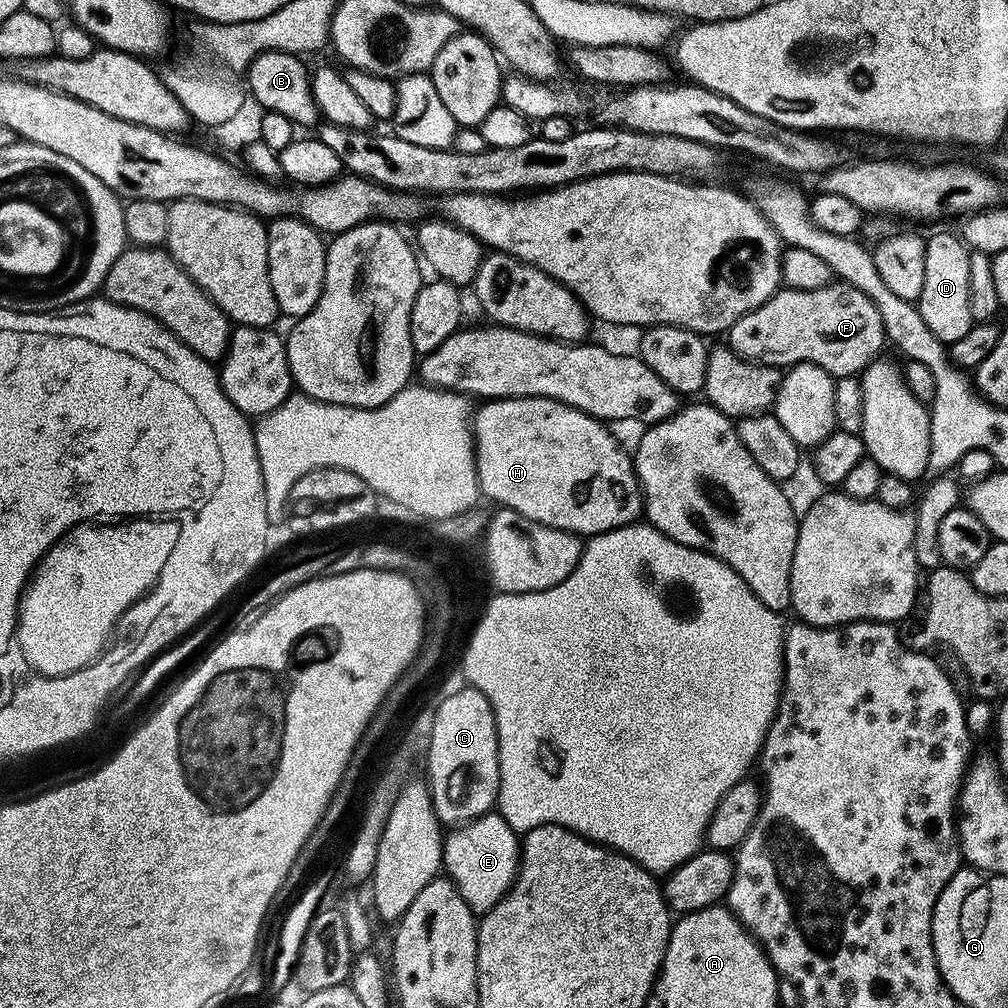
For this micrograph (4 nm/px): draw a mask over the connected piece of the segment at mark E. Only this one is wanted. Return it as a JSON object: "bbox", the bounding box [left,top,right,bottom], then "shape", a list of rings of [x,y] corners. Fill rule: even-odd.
{"bbox":[443,810,521,914],"shape":[[[496,810],[461,823],[449,832],[452,833],[443,837],[443,871],[458,890],[462,902],[466,902],[474,914],[486,913],[510,891],[516,880],[516,872],[520,869],[521,837]]]}

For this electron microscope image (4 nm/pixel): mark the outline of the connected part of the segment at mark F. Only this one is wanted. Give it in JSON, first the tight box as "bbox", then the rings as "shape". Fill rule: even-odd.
{"bbox":[726,282,886,378],"shape":[[[833,282],[822,286],[818,290],[794,290],[793,288],[781,287],[766,302],[762,302],[762,306],[758,306],[754,310],[750,310],[750,314],[746,314],[742,318],[738,318],[738,322],[734,322],[734,326],[728,329],[726,333],[727,343],[731,346],[739,356],[743,356],[745,360],[767,364],[774,368],[787,370],[794,364],[813,364],[822,370],[829,372],[833,378],[842,376],[856,376],[863,373],[864,369],[881,355],[880,352],[886,348],[886,337],[884,335],[884,327],[882,326],[882,314],[878,314],[878,306],[874,306],[874,302],[870,302],[870,298],[866,298],[866,294],[862,294],[862,290],[858,290],[852,284],[843,282]]]}

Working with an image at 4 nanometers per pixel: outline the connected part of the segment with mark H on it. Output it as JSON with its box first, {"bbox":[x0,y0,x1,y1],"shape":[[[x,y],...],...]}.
{"bbox":[471,396,642,538],"shape":[[[513,396],[506,400],[489,399],[480,409],[475,409],[474,419],[471,421],[474,437],[474,451],[476,454],[476,478],[480,482],[481,493],[485,497],[493,496],[497,505],[510,508],[514,512],[520,512],[528,520],[539,524],[545,524],[551,528],[557,528],[563,532],[573,533],[581,538],[591,538],[599,532],[609,532],[615,528],[623,528],[625,524],[639,521],[642,516],[642,493],[640,483],[636,477],[634,460],[620,449],[620,444],[607,432],[605,425],[593,416],[587,416],[561,400],[551,400],[545,396]]]}

